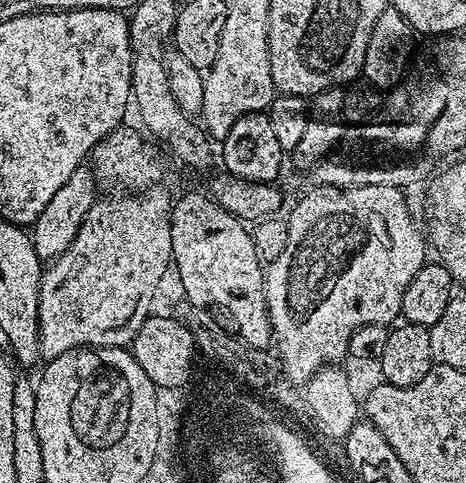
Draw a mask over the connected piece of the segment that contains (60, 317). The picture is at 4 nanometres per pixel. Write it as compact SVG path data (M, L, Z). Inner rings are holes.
M148 188L143 192L124 192L121 198L97 197L96 203L90 208L82 228L78 228L78 236L62 252L59 258L51 263L52 266L43 271L40 276L40 303L38 304L38 320L40 321L40 353L45 359L62 356L62 352L70 352L78 349L79 346L123 346L127 347L142 328L142 324L153 313L152 301L156 298L156 289L164 278L164 273L169 273L172 262L172 245L170 244L170 224L172 223L173 199L168 199L168 194L158 188Z

